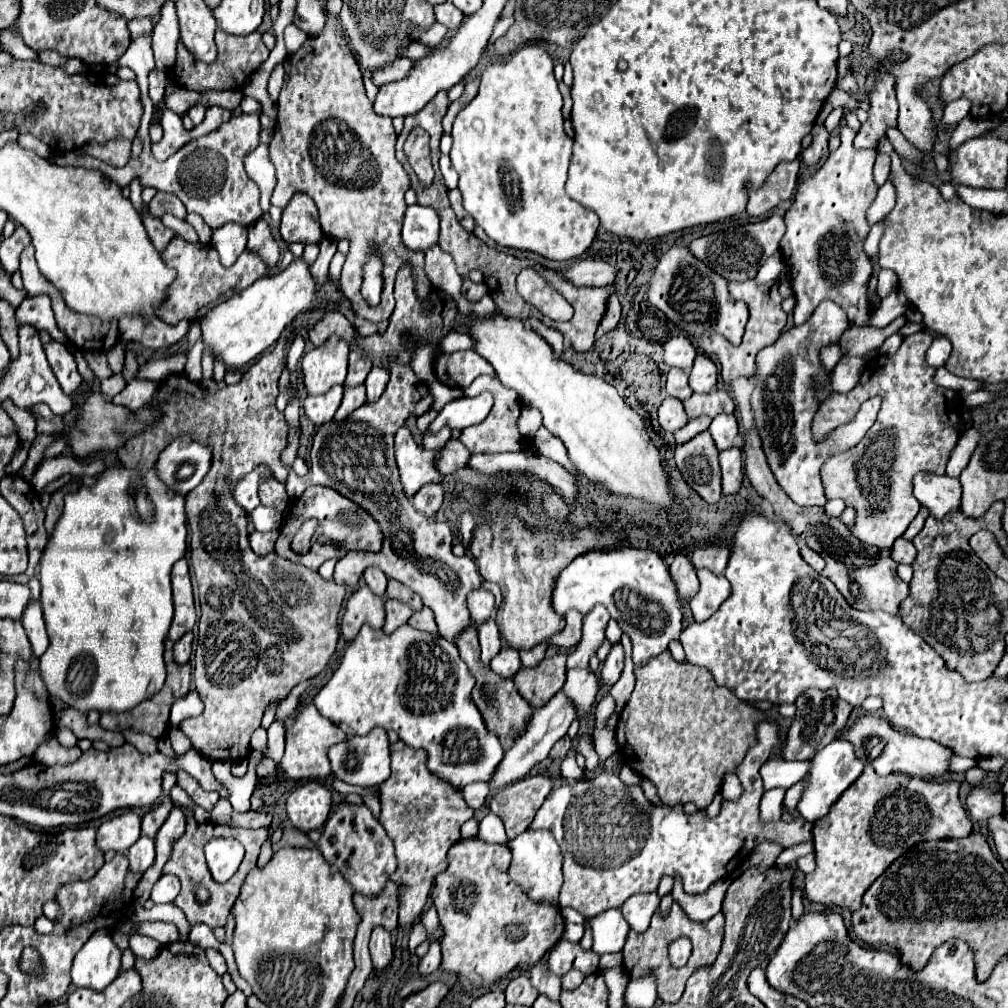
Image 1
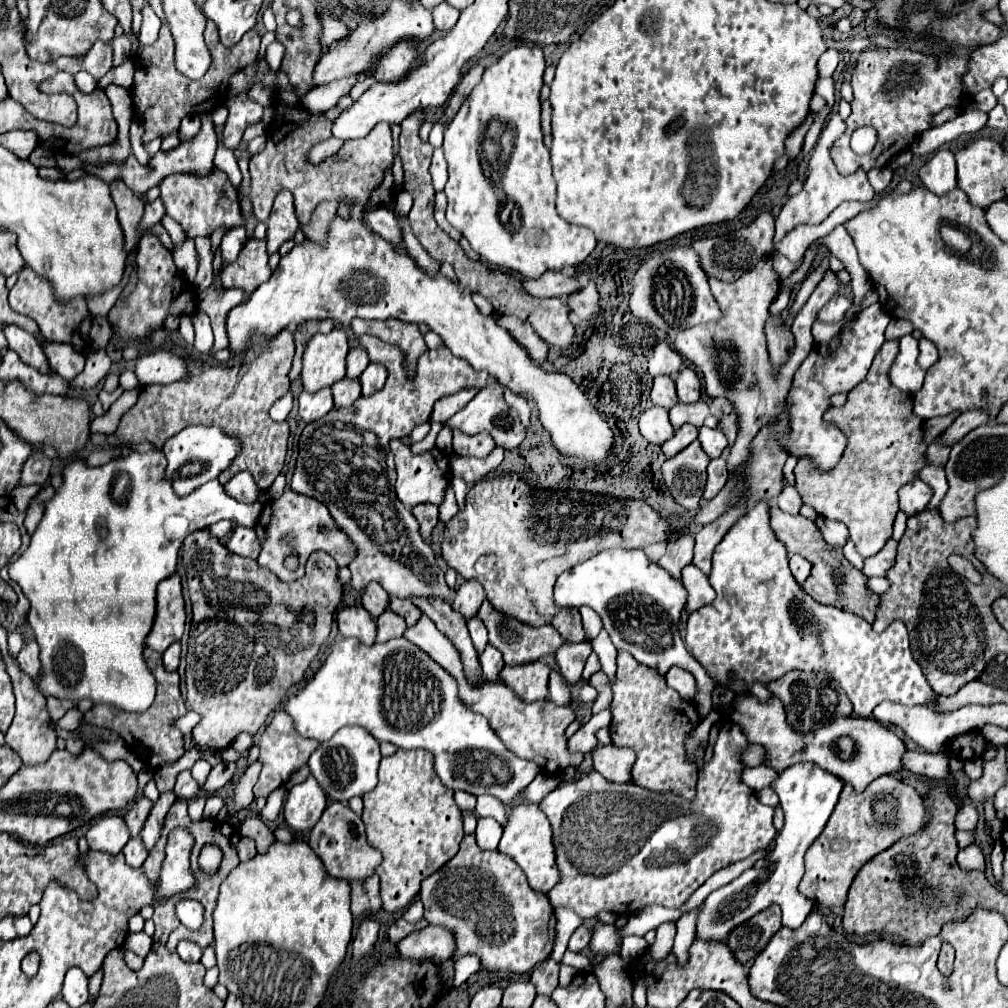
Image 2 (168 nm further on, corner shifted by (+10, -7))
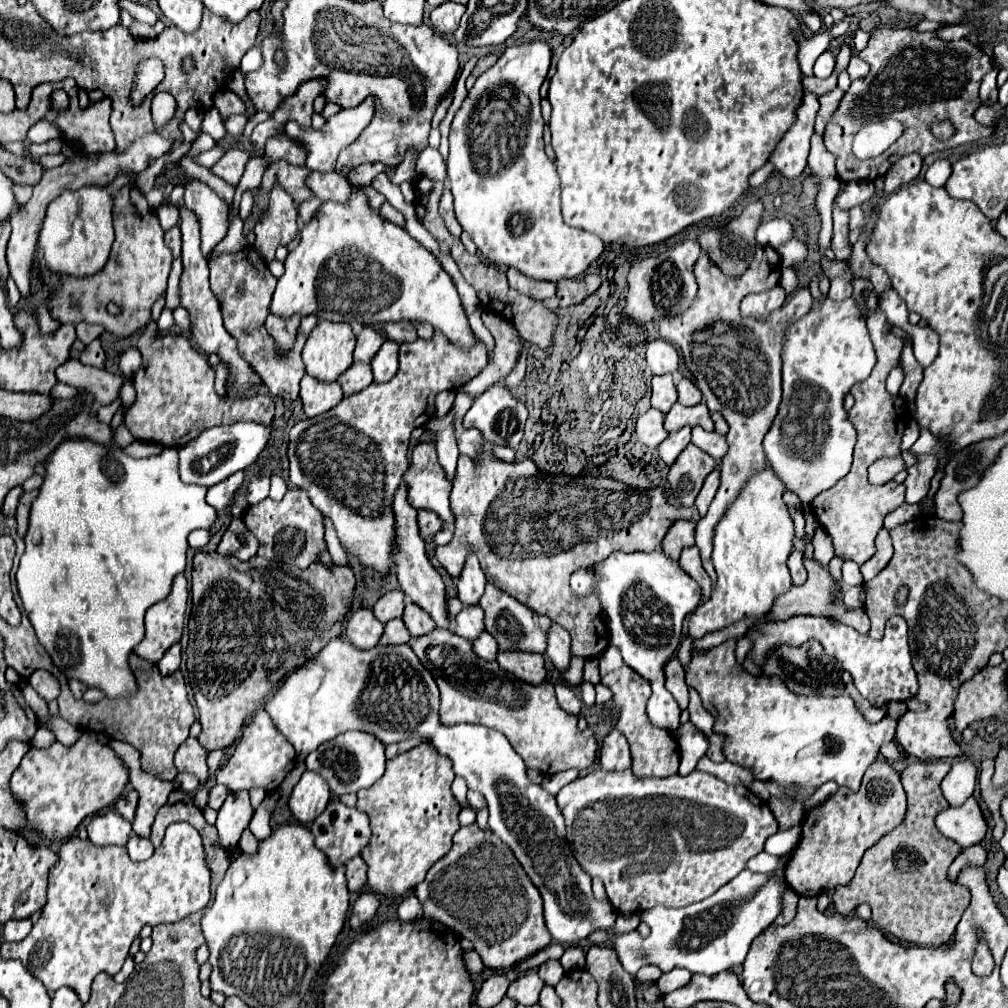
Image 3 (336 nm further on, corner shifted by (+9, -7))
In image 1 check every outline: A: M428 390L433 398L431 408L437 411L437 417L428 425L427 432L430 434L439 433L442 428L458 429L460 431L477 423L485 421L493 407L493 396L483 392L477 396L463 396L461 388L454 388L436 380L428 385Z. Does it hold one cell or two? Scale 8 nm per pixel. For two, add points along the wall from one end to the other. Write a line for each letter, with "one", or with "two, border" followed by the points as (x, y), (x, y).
A: two, border (463, 396), (449, 399), (438, 412)

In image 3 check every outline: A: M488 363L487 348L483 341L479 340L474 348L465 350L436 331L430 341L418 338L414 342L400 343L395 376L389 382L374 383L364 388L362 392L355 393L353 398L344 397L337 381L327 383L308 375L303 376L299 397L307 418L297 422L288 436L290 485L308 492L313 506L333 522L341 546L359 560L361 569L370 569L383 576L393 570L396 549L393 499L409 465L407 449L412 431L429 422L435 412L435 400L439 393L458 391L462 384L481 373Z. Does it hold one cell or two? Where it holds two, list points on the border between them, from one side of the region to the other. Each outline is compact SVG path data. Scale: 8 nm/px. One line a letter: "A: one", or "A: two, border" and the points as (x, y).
A: two, border (344, 397), (329, 410), (312, 417), (307, 417)

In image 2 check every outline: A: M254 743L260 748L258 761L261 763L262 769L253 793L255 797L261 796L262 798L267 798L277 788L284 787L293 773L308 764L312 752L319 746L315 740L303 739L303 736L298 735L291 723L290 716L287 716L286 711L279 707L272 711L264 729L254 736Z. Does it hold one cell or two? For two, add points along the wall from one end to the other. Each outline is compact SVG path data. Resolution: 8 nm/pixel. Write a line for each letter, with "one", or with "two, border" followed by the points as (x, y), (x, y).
A: one

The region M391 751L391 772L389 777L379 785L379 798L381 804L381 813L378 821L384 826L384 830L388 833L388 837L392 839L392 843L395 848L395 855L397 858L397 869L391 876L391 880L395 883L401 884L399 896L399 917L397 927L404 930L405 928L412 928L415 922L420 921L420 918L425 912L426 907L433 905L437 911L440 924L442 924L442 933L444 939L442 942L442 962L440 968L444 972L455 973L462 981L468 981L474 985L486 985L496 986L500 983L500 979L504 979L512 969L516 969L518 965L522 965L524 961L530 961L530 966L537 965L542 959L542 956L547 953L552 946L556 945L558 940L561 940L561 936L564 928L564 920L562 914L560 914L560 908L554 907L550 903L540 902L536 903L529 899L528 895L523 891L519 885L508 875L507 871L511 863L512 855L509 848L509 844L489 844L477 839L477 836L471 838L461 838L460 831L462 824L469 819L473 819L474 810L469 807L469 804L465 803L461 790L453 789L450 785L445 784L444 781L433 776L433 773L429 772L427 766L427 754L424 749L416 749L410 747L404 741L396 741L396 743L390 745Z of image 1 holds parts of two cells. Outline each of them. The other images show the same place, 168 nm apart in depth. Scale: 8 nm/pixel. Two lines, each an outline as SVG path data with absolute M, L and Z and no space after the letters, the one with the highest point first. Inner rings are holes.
M404 741L390 745L391 772L379 785L381 813L378 821L392 839L397 869L391 880L401 884L397 927L412 928L430 903L434 878L445 871L450 846L457 843L462 824L473 819L474 810L465 803L461 790L453 789L433 776L427 766L424 749L410 747Z
M477 836L471 838L460 838L457 843L450 846L447 854L448 865L445 871L442 871L436 875L433 882L433 888L429 894L430 905L433 905L437 911L440 924L442 924L442 933L444 934L444 939L442 942L442 962L440 968L444 972L455 973L462 981L468 981L474 985L486 985L486 986L496 986L500 983L500 979L504 979L512 969L516 969L518 965L522 965L524 961L530 961L528 964L530 966L537 965L542 959L542 956L547 953L552 946L556 945L558 940L561 940L561 936L564 928L564 920L562 914L560 914L560 908L554 907L550 903L540 902L536 903L529 899L528 895L523 891L519 885L514 882L514 880L508 875L507 871L511 863L512 855L509 848L509 844L489 844L484 843L484 841L477 839Z

